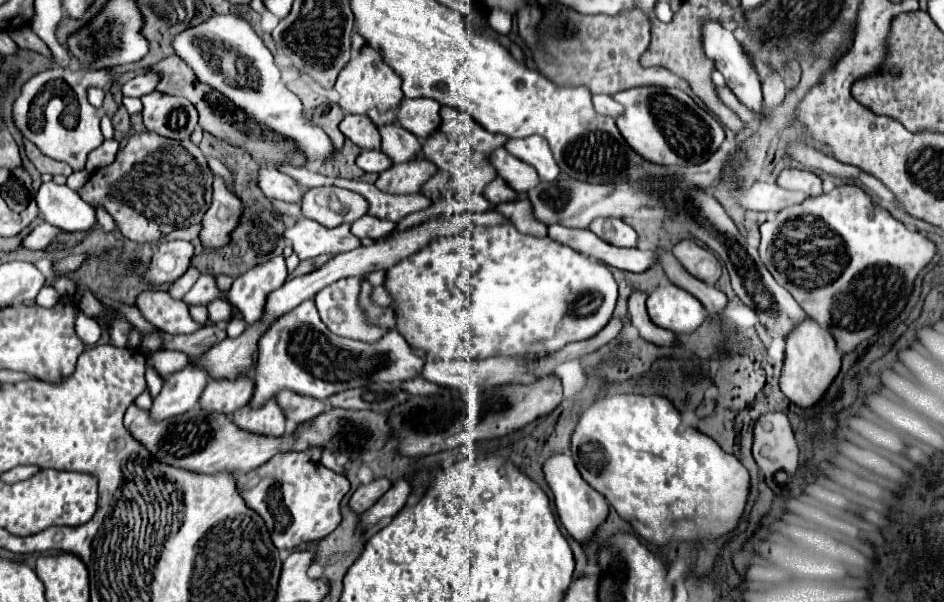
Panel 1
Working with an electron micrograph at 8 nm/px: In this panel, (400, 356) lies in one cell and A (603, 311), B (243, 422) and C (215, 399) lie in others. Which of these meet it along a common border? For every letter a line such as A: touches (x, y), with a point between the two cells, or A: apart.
A: touches (402, 337)
B: touches (263, 403)
C: touches (254, 387)

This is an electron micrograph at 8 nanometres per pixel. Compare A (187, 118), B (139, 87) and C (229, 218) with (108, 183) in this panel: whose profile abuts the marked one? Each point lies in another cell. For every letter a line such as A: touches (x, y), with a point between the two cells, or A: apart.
A: touches (166, 136)
B: apart
C: touches (210, 200)

